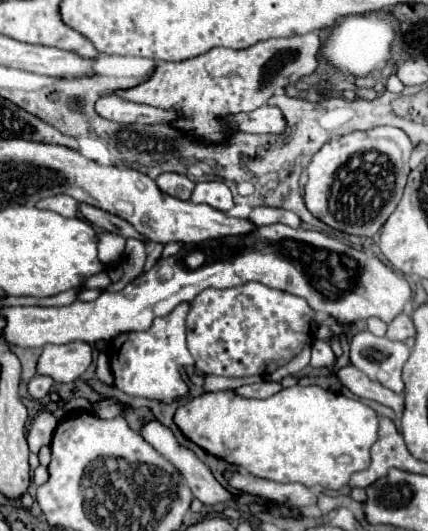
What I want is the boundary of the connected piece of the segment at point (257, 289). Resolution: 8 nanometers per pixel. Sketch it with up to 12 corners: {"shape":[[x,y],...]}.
{"shape":[[205,289],[187,349],[205,375],[269,375],[315,339],[305,299]]}

